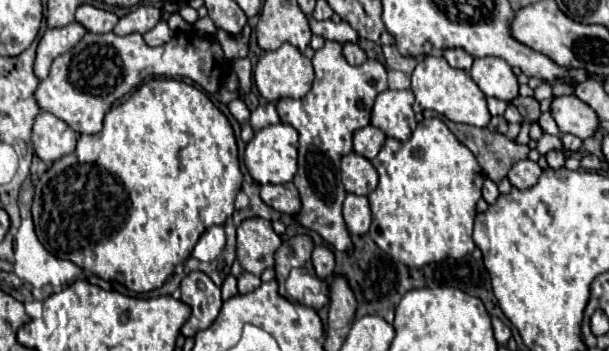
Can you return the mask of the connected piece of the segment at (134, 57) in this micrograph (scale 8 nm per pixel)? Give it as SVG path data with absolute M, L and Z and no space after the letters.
M87 32L75 48L71 48L65 54L61 54L53 62L49 76L45 80L41 80L39 86L37 86L37 90L35 90L35 100L37 100L37 104L39 104L41 110L51 112L57 118L61 118L77 134L97 134L101 130L101 126L103 126L103 116L107 114L107 110L119 98L123 98L131 90L135 90L145 78L149 78L149 76L169 76L169 78L177 78L179 76L179 78L189 78L189 80L197 82L205 92L213 94L215 90L219 90L221 78L223 78L223 72L225 72L227 66L229 66L229 60L225 64L225 54L221 50L221 44L217 40L201 38L197 34L179 32L167 44L151 48L151 46L145 44L145 40L143 40L141 34L117 36L115 32L107 32L107 34Z

